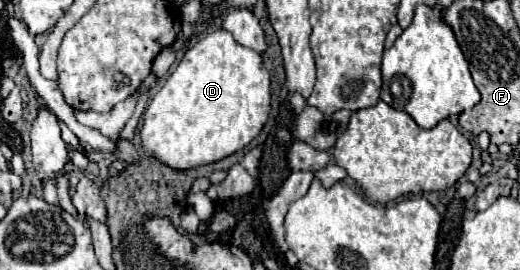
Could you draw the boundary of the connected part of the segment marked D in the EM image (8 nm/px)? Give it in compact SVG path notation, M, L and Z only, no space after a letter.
M217 29L199 39L189 51L185 51L177 69L165 81L165 85L153 95L149 107L143 113L139 135L149 155L173 169L191 169L219 161L235 151L245 149L265 127L271 111L271 79L263 67L263 59L253 49L239 45L225 29Z

